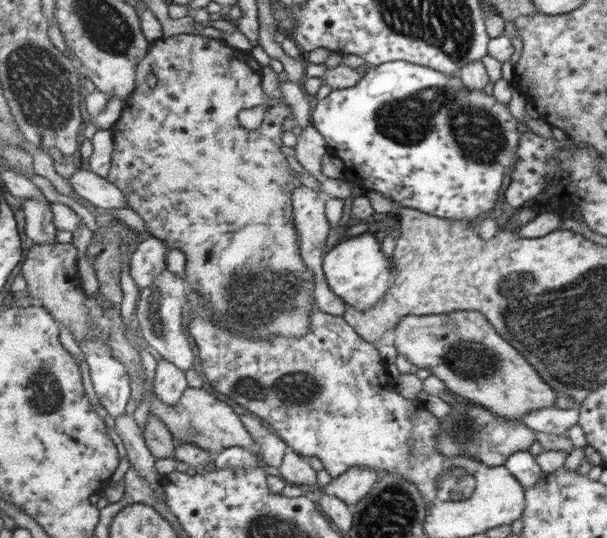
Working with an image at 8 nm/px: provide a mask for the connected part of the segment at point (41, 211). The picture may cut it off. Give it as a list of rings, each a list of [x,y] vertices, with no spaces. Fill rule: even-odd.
[[[25,198],[21,201],[25,214],[25,232],[34,244],[57,242],[57,227],[51,203],[47,200]]]

